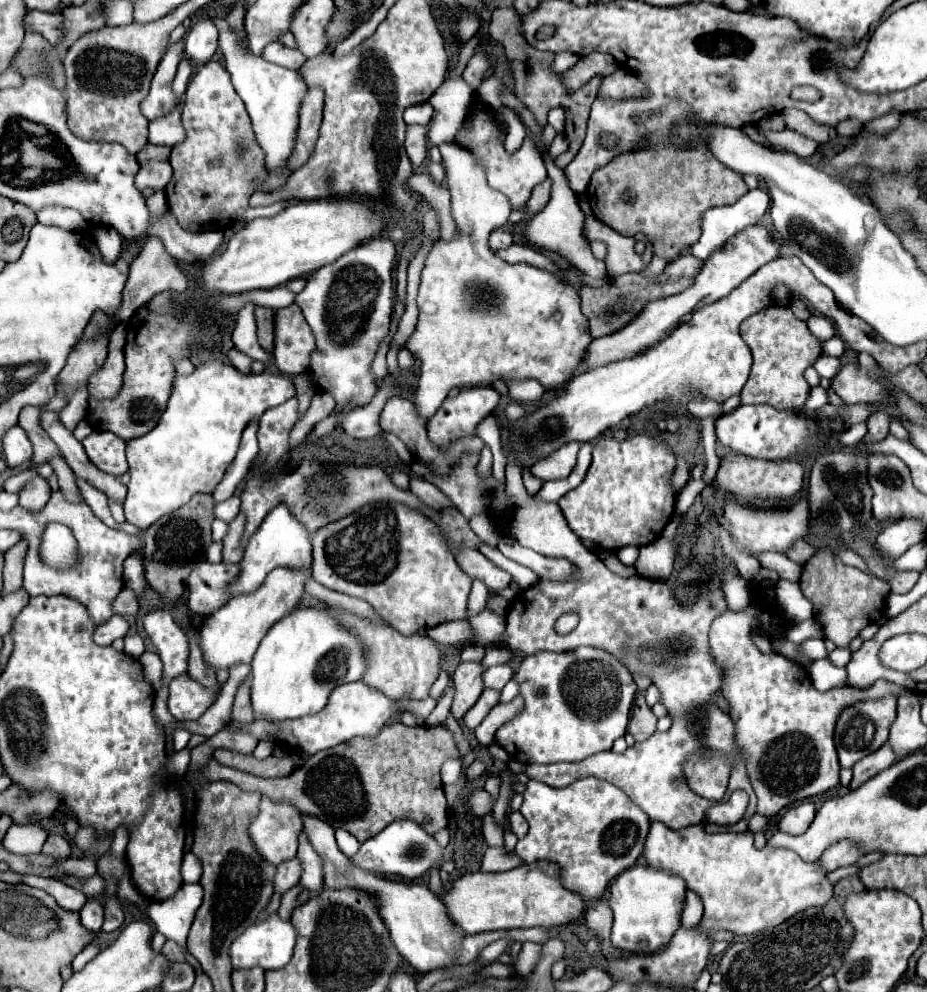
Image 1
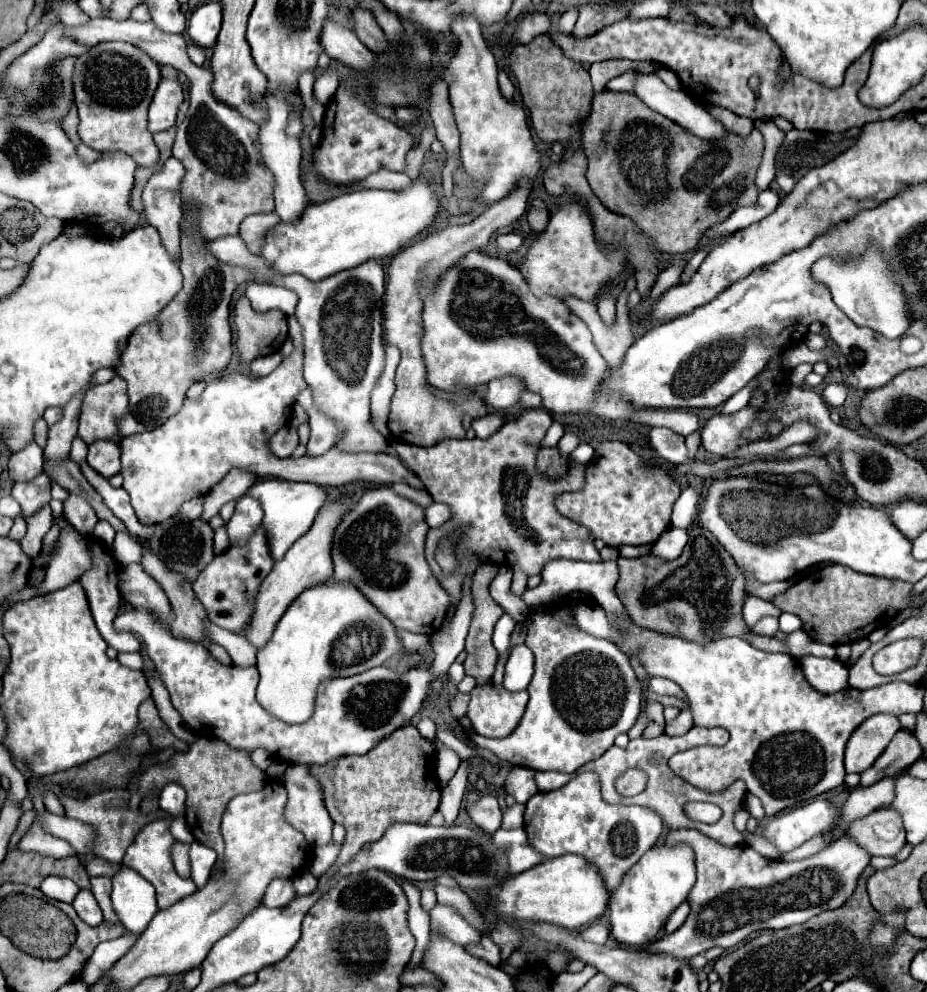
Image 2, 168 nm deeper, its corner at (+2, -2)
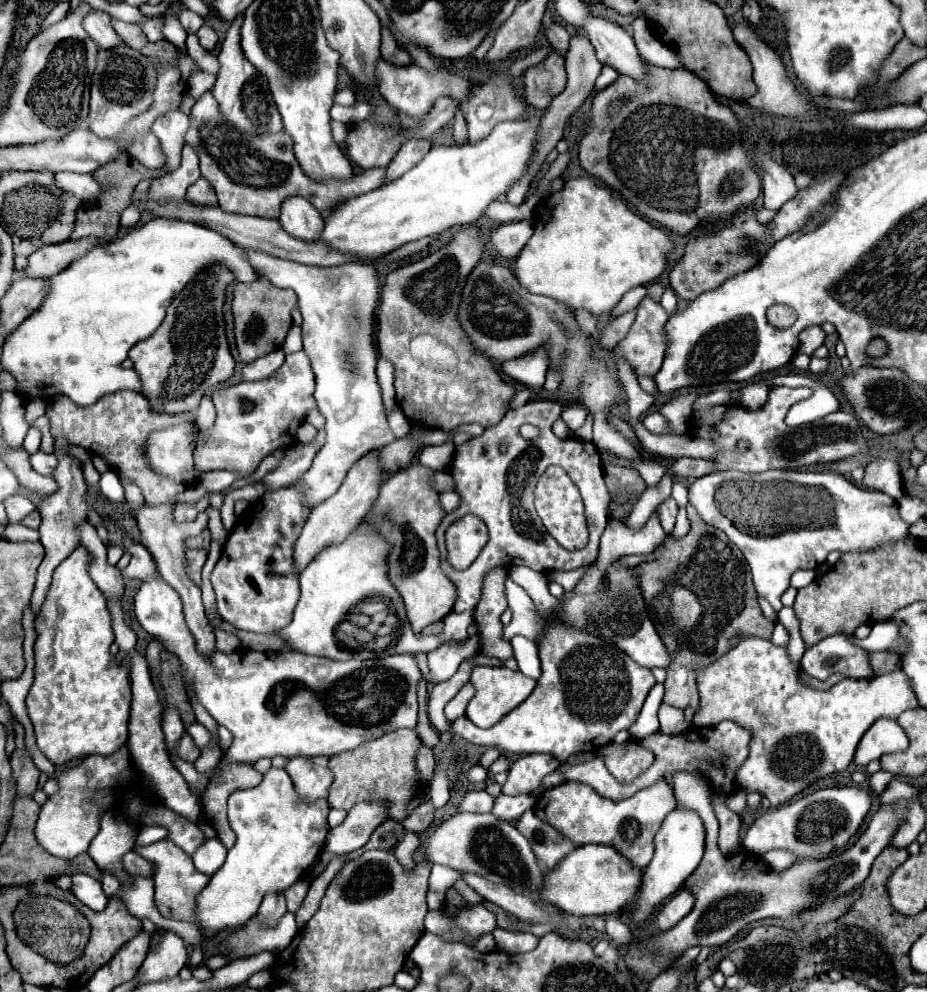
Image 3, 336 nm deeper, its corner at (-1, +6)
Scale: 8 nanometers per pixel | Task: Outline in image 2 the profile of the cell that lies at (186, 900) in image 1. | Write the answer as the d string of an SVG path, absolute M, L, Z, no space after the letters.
M192 842L190 846L190 876L194 876L194 884L204 888L210 878L210 872L216 864L216 852L200 842Z

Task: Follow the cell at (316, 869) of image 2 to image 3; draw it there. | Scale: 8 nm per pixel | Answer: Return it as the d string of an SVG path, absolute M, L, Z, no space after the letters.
M357 804L353 810L349 810L341 826L329 830L325 850L331 854L349 854L365 846L371 832L387 820L387 814L389 812L383 804Z

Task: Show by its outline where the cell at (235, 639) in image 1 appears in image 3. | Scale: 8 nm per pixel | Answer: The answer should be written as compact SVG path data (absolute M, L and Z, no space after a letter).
M373 450L371 454L365 454L359 462L355 462L355 466L347 472L339 490L331 498L327 498L319 506L315 506L315 510L311 512L309 520L305 522L305 526L301 530L301 536L297 538L297 542L293 546L293 562L295 562L297 574L301 574L301 570L305 570L305 566L325 546L341 544L363 522L365 514L371 510L371 504L375 502L375 498L379 494L379 484L381 484L381 468L377 464L377 452Z

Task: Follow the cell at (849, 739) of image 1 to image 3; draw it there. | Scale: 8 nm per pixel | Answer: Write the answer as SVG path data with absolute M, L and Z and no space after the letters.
M879 718L863 734L853 762L857 766L865 768L871 760L879 760L883 754L905 750L907 744L909 744L909 740L907 740L903 728L897 724L897 720Z

